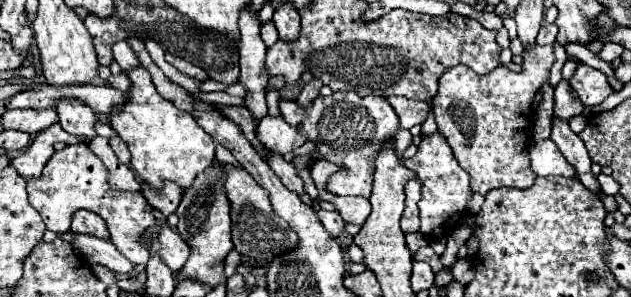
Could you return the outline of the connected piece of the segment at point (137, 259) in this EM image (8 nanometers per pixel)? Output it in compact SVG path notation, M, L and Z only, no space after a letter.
M66 145L62 151L54 151L50 161L44 165L44 173L40 177L32 177L32 181L26 179L26 185L28 201L42 215L46 229L56 233L70 231L70 219L76 209L94 211L106 221L110 241L116 245L116 249L120 249L120 253L132 261L132 265L148 265L148 249L138 243L138 237L148 225L154 225L156 219L150 213L142 193L114 191L108 187L106 167L88 145Z

